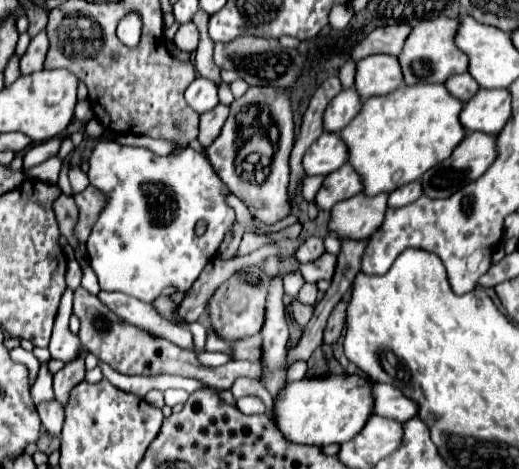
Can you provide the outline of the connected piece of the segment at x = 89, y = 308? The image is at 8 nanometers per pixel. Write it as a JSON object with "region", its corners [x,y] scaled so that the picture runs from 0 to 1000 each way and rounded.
{"region":[[[152,610],[143,623],[141,670],[154,678],[154,729],[158,738],[185,755],[197,772],[204,772],[212,785],[220,785],[231,797],[270,797],[270,802],[301,802],[301,797],[347,797],[362,806],[378,806],[408,827],[420,832],[443,832],[451,810],[462,802],[505,810],[505,776],[474,772],[474,768],[443,768],[432,780],[420,785],[397,785],[382,772],[378,755],[366,746],[355,746],[328,725],[316,721],[293,721],[277,704],[266,704],[243,687],[235,687],[220,665],[212,665],[189,631],[177,631],[173,623]]]}

